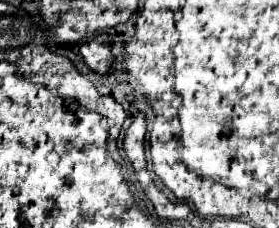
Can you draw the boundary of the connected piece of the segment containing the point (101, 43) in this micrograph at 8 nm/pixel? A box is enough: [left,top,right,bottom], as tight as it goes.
[79,34,111,74]

